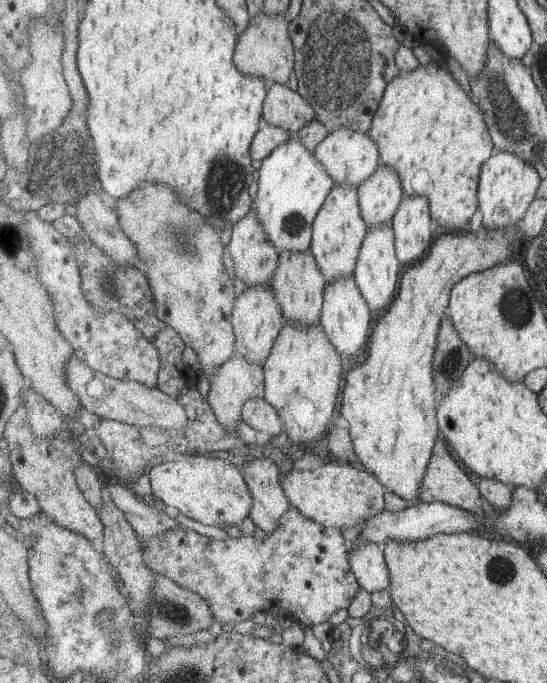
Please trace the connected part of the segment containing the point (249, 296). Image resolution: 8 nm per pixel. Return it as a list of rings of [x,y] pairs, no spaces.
[[[272,284],[245,288],[235,303],[233,319],[237,336],[236,352],[252,363],[263,365],[273,351],[279,333],[286,323],[284,312]]]

